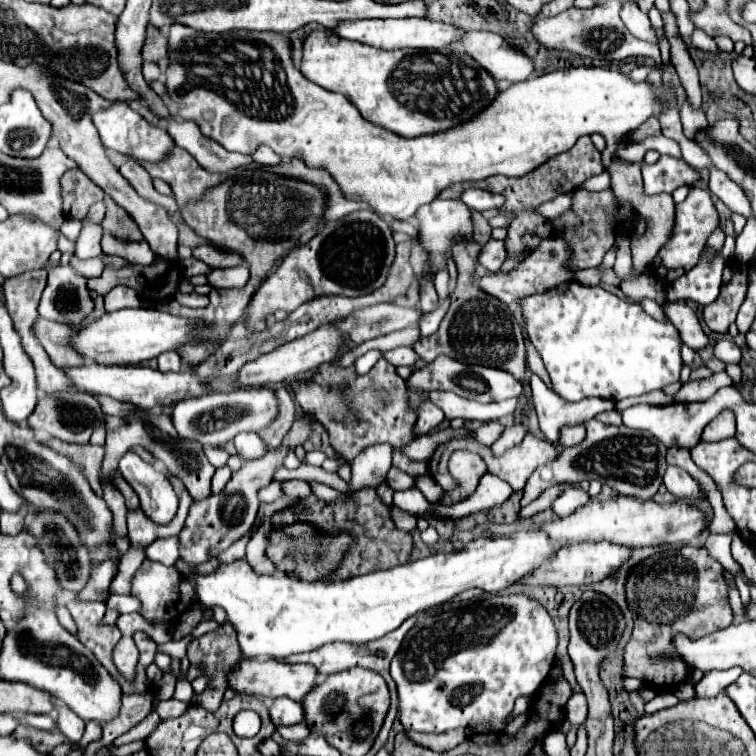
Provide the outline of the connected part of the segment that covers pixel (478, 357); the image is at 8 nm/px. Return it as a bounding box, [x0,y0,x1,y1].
[413,211,531,403]

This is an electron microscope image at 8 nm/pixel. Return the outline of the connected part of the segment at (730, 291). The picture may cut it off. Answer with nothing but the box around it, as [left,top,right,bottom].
[703,269,747,335]

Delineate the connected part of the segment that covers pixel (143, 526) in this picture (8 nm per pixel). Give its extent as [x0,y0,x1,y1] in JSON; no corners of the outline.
[127,490,193,545]

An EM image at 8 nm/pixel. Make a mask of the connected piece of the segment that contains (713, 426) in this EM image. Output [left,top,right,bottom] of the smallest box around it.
[701,411,735,441]

